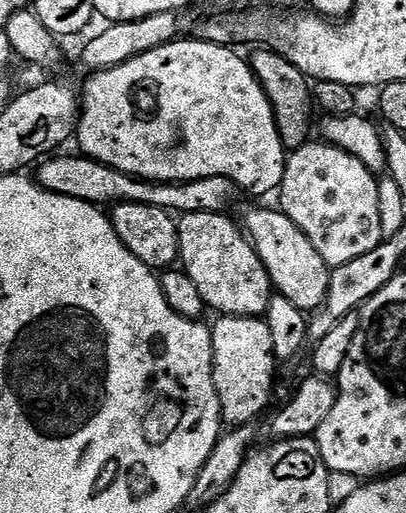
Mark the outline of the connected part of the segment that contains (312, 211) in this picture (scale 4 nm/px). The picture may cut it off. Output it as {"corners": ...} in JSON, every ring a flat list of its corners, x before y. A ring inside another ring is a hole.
{"corners":[[325,140,317,141,308,141,287,157,280,209,312,240,312,248,324,256,326,265,333,268,372,252,382,243,378,178,356,156,348,156,348,152]]}

